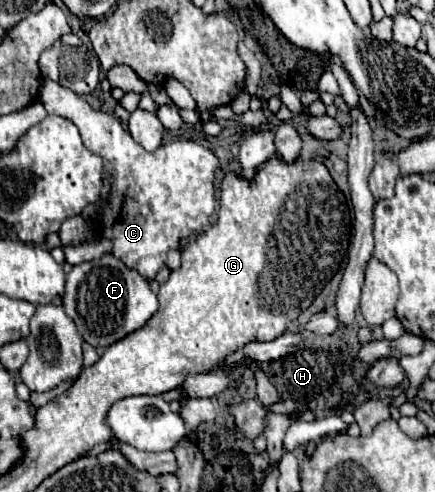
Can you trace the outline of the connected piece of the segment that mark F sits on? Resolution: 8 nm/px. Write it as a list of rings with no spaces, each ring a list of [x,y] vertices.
[[[105,254],[97,260],[73,266],[65,284],[63,308],[87,344],[107,348],[139,330],[157,312],[157,296],[135,270],[129,270],[115,256]]]

